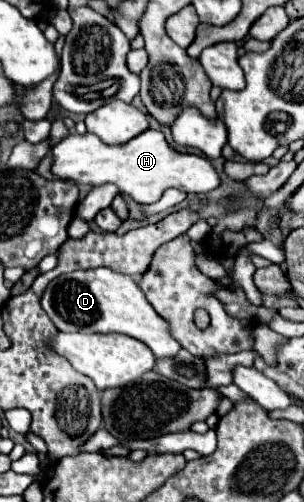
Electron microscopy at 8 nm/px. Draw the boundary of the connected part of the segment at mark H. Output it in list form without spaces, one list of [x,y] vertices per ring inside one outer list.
[[[146,129],[122,145],[106,145],[92,133],[70,133],[52,147],[52,173],[76,185],[100,187],[112,183],[122,195],[130,195],[136,203],[154,203],[168,187],[176,187],[184,193],[208,193],[220,183],[218,173],[206,157],[170,149],[164,135],[154,129]]]

